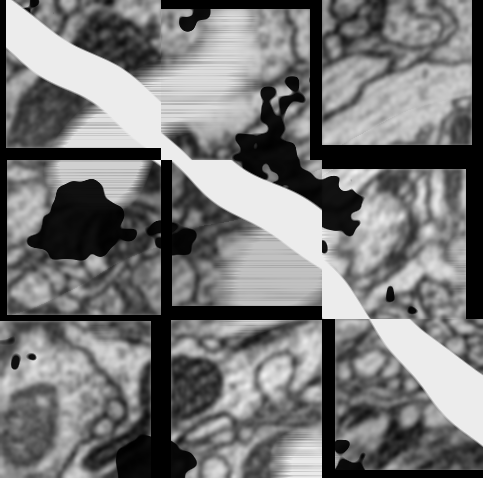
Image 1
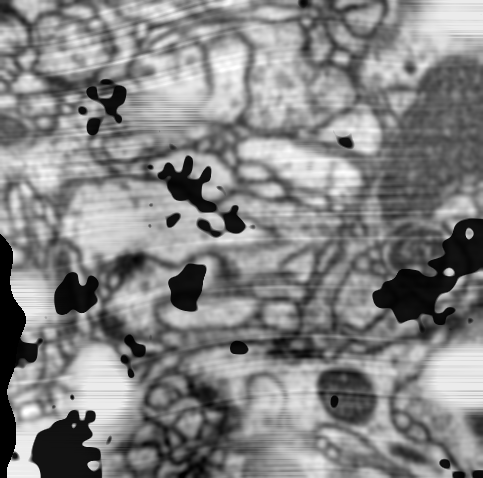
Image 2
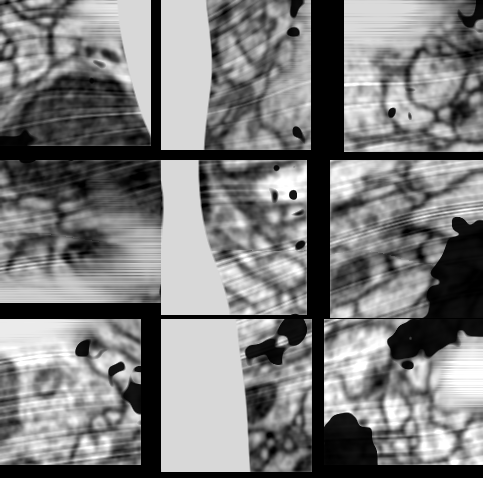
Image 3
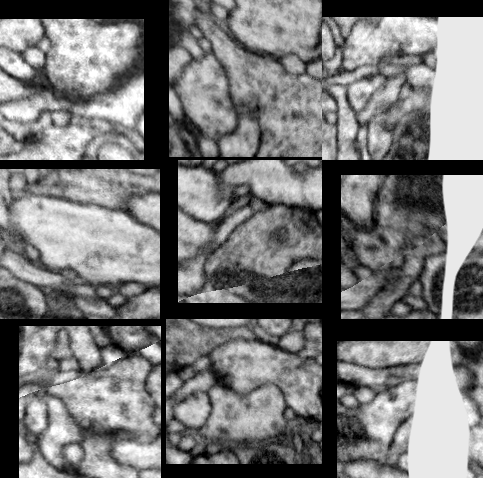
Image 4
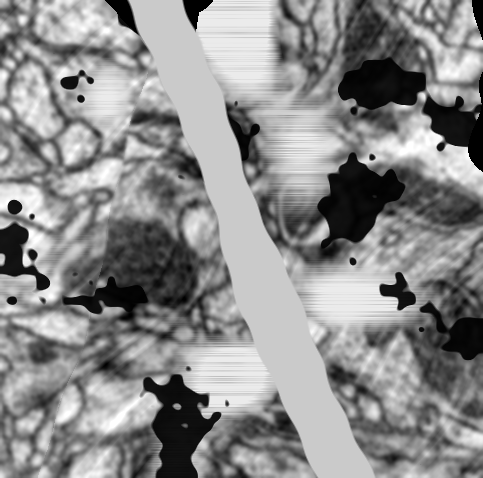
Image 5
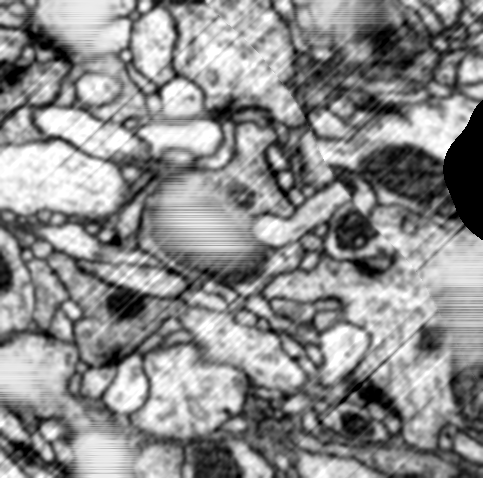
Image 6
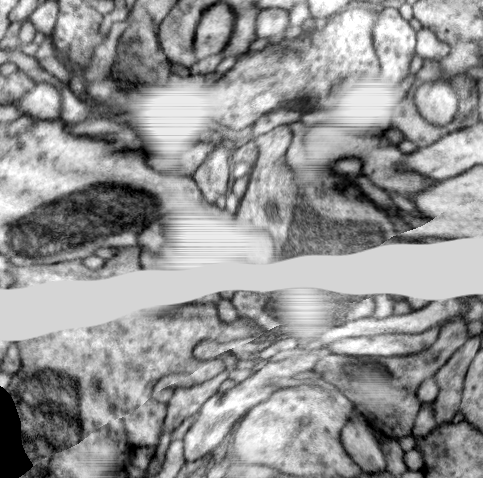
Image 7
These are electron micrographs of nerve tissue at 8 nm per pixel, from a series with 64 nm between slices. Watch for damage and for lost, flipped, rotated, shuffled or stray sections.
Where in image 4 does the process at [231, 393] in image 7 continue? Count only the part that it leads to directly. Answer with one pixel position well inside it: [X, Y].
[314, 393]

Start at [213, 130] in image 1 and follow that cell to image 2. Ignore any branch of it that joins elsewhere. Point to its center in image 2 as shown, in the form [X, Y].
[342, 180]

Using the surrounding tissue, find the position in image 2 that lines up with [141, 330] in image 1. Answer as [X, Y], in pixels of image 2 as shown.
[370, 336]

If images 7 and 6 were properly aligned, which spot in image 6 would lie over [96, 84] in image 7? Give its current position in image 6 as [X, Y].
[414, 51]

